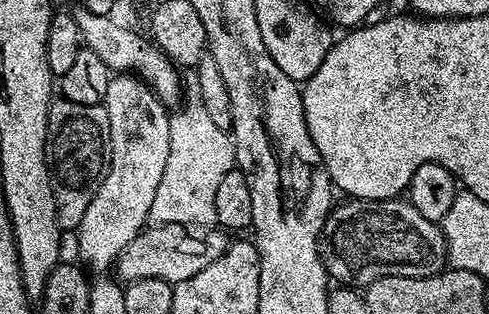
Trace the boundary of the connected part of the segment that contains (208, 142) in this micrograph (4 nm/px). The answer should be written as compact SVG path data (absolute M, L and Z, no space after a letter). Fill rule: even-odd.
M191 83L191 86L183 93L183 106L179 110L170 114L171 122L169 123L169 157L165 159L165 175L161 175L161 183L157 183L157 195L153 195L153 207L149 214L150 220L155 225L186 225L188 227L199 227L195 225L207 225L203 227L211 227L216 224L215 216L217 215L217 187L221 183L221 179L225 179L225 175L229 170L236 168L237 162L235 160L235 143L232 134L228 130L213 124L211 117L205 111L205 107L201 101L198 84Z

